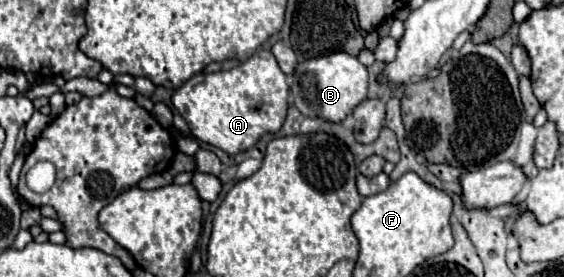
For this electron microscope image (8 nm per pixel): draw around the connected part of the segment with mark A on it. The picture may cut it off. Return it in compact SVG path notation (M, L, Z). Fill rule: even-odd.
M260 49L230 71L196 73L174 91L172 105L188 121L198 141L226 153L240 153L254 147L260 135L276 133L282 127L288 109L286 75L278 67L274 55Z

